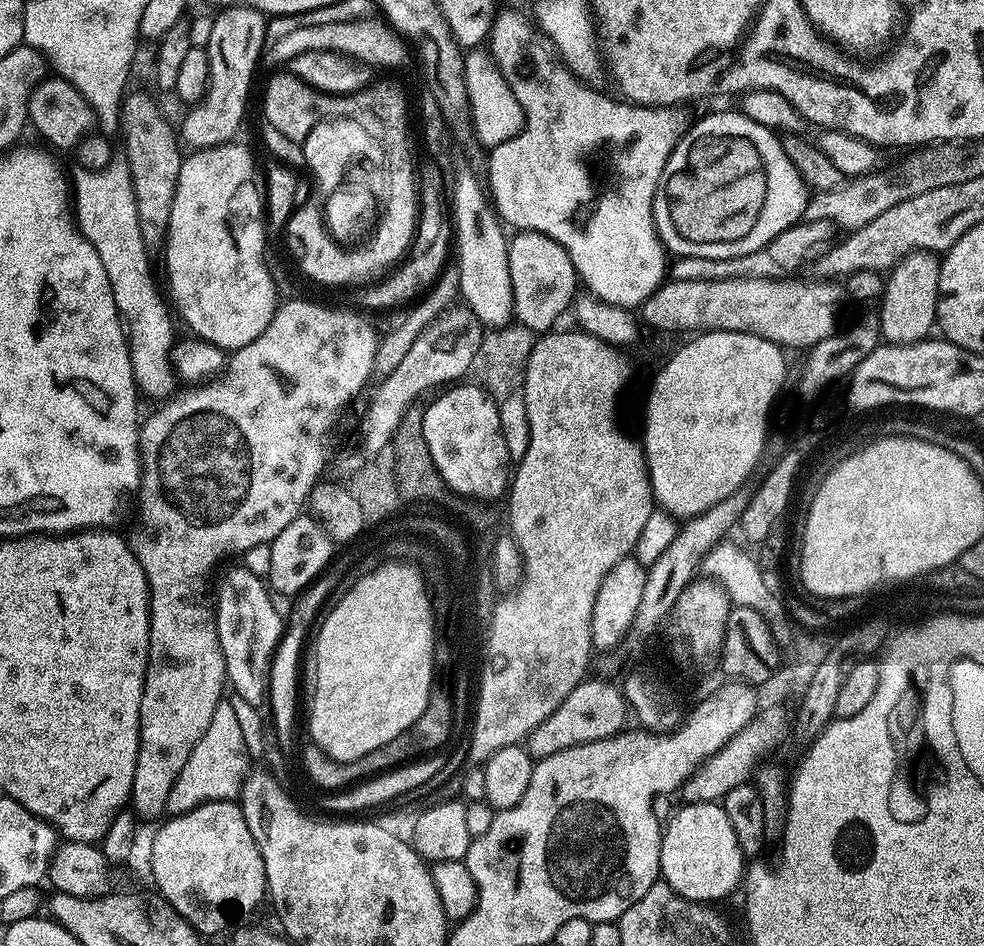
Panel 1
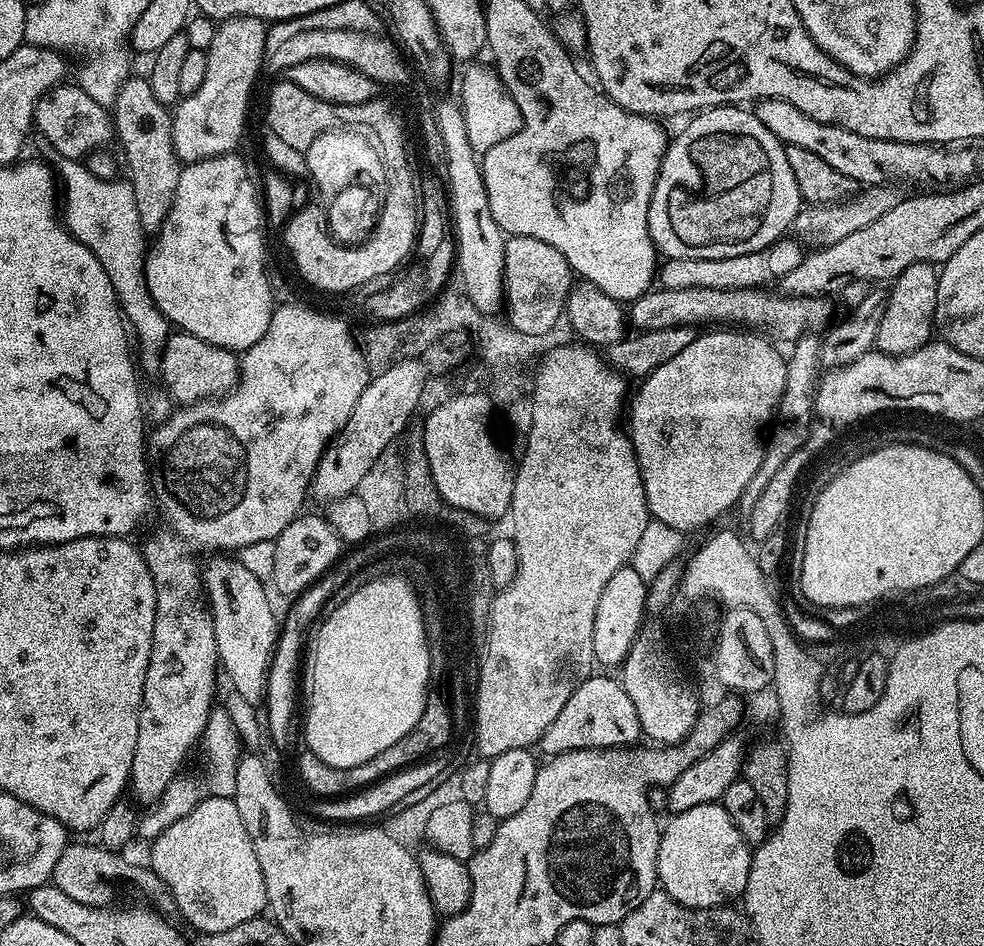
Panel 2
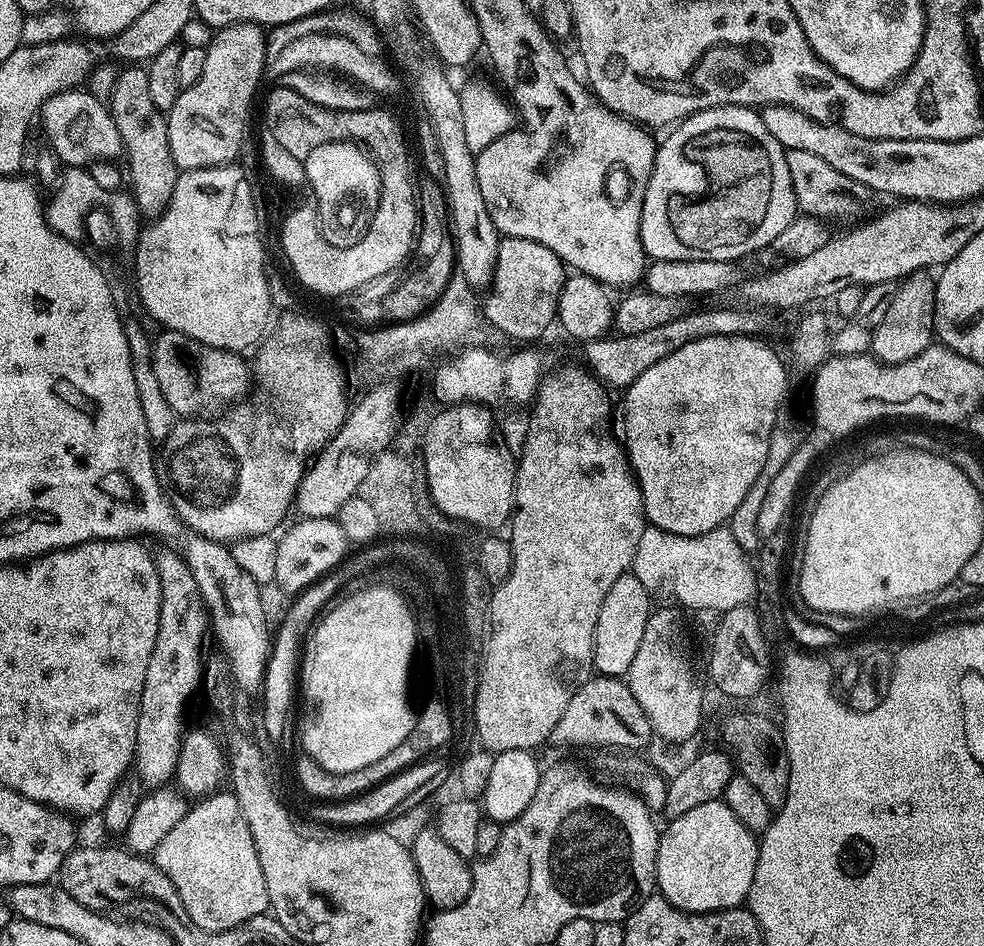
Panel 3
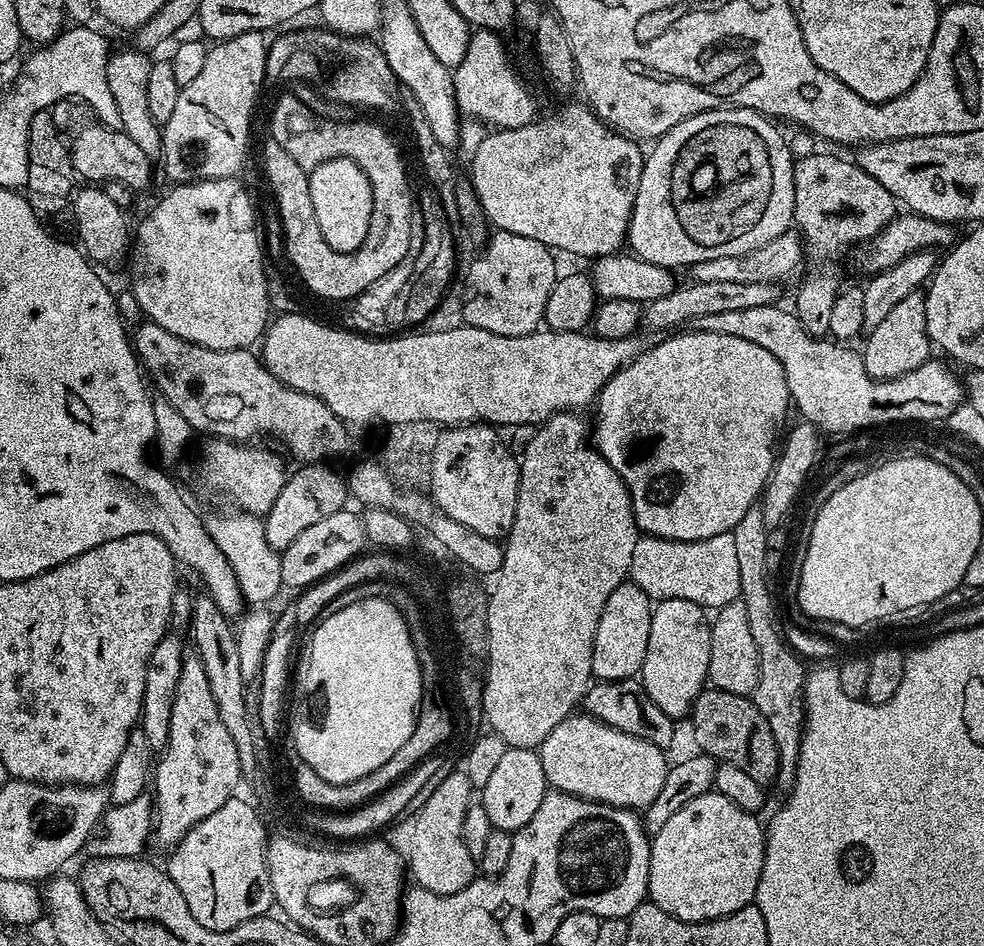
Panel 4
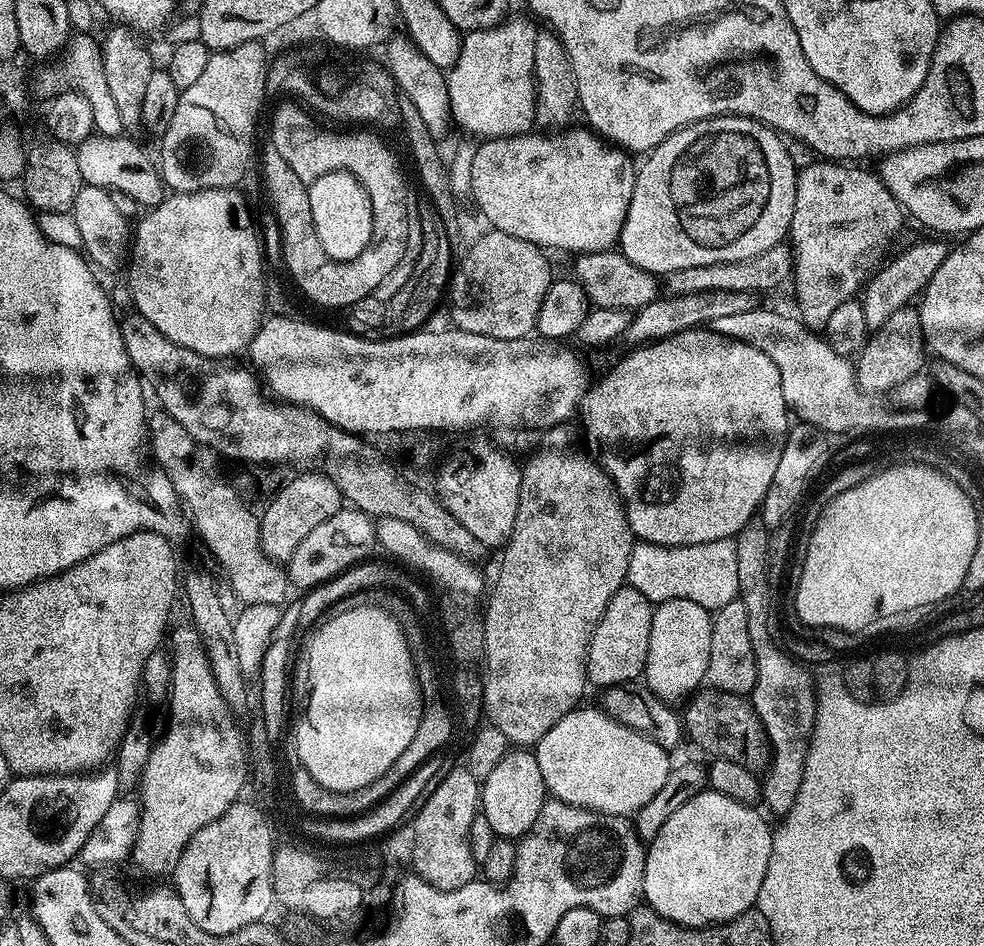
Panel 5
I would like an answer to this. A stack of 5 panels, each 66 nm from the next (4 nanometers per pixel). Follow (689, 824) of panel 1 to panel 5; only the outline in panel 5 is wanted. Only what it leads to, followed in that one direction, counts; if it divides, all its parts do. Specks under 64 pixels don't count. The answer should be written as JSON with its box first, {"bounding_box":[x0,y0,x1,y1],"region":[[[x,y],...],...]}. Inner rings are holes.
{"bounding_box":[642,790,773,928],"region":[[[701,790],[694,798],[690,798],[666,822],[662,822],[662,830],[658,830],[656,837],[647,841],[644,853],[644,890],[642,900],[649,908],[653,908],[662,918],[666,918],[675,924],[681,924],[683,928],[706,928],[713,924],[725,924],[727,920],[738,918],[744,912],[749,911],[755,905],[758,898],[758,890],[762,890],[762,878],[766,878],[766,866],[770,866],[770,854],[772,853],[773,829],[756,813],[757,809],[751,804],[743,804],[734,798],[726,798],[726,794],[718,794],[711,790]]]}

